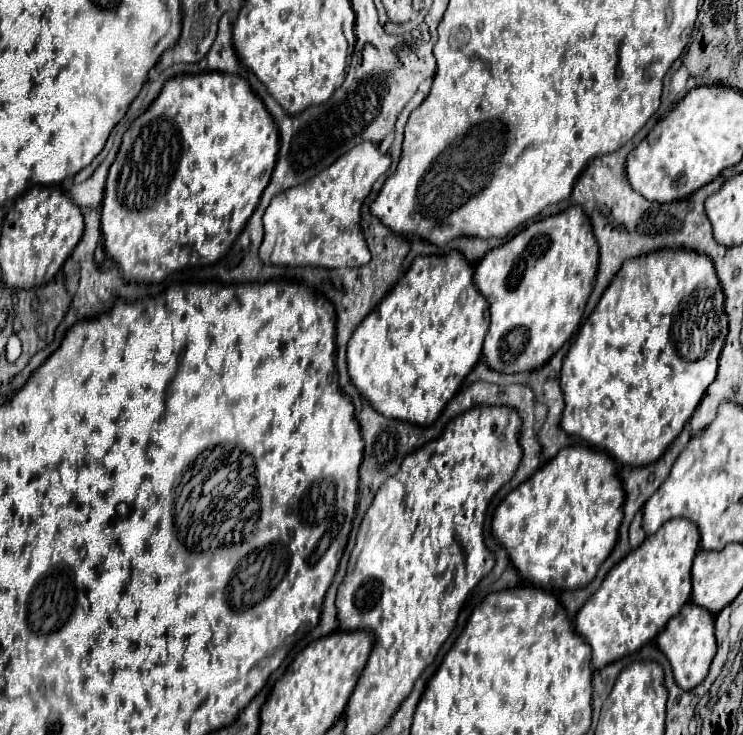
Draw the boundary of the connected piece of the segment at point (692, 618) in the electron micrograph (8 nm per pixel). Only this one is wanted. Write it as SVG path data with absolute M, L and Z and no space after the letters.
M687 602L681 612L665 626L665 630L657 636L657 644L661 652L667 656L673 668L675 682L681 690L691 690L697 684L701 684L709 672L709 664L715 656L715 628L713 628L713 616L691 602Z

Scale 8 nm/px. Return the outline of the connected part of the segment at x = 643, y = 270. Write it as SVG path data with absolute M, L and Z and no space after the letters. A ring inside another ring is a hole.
M657 250L623 262L563 360L561 390L565 408L561 428L569 436L579 436L591 446L607 450L621 464L645 466L655 462L679 436L705 390L715 380L717 360L727 336L723 304L725 296L719 278L705 254Z

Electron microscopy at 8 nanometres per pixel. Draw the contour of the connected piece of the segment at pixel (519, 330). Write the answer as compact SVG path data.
M579 206L543 218L503 246L493 248L475 268L475 288L489 302L491 326L483 344L489 368L503 374L543 366L579 328L599 264L591 220Z

